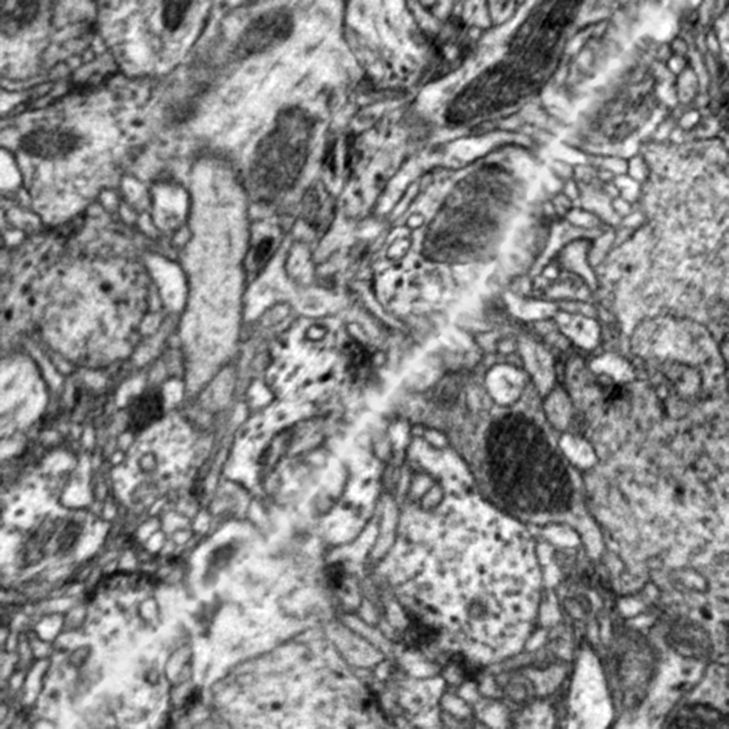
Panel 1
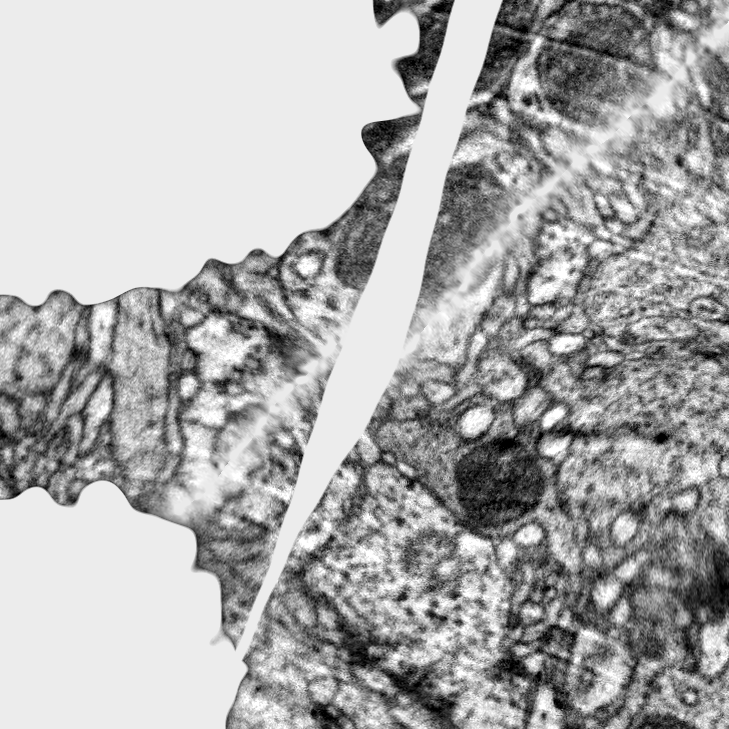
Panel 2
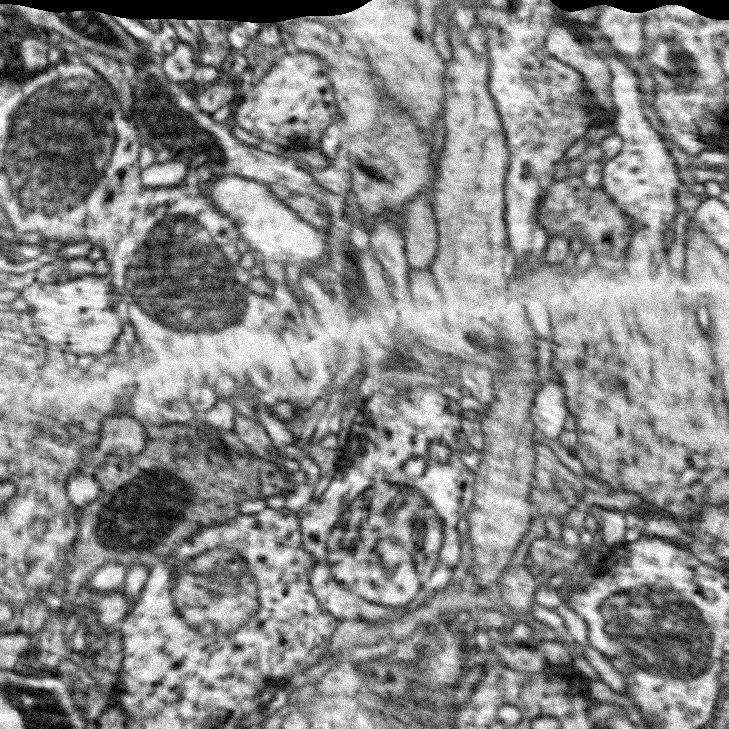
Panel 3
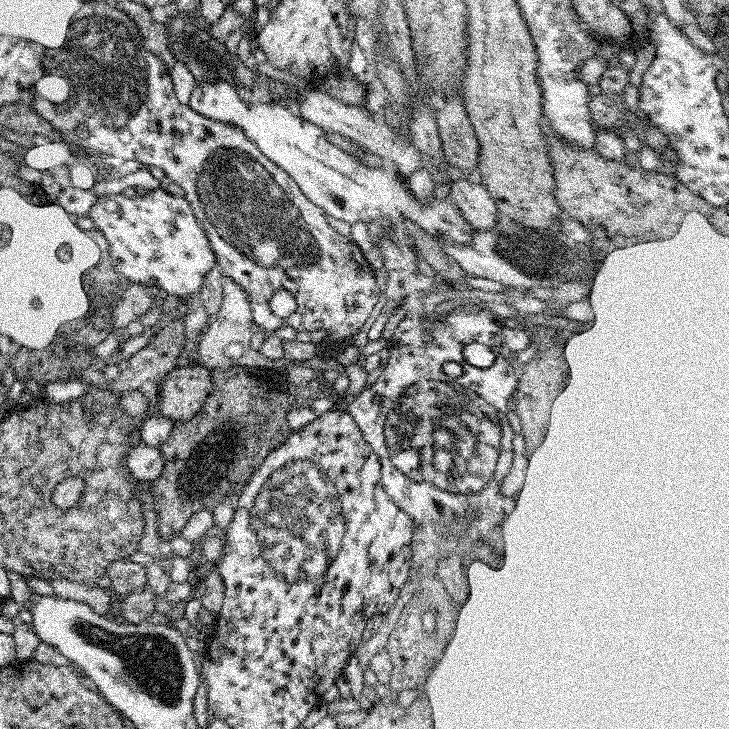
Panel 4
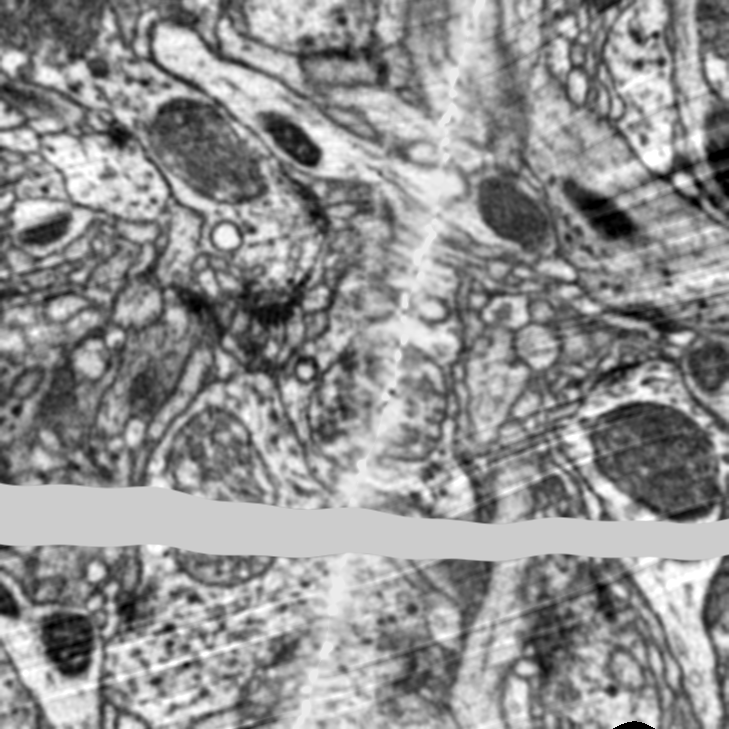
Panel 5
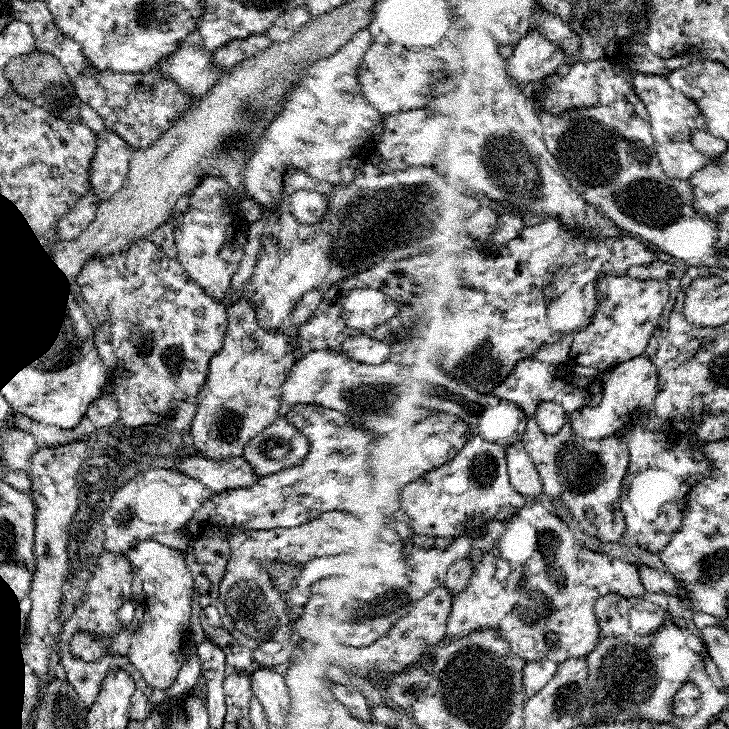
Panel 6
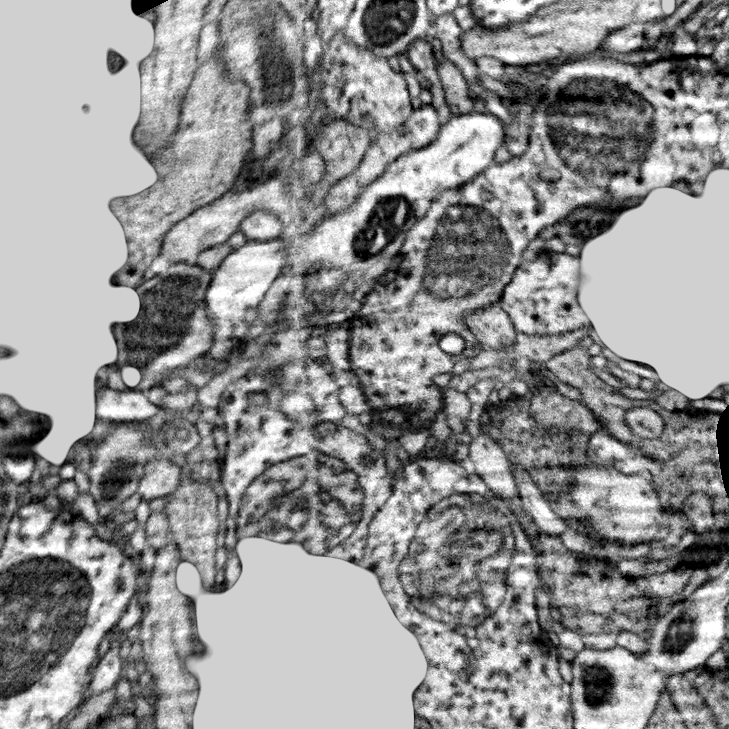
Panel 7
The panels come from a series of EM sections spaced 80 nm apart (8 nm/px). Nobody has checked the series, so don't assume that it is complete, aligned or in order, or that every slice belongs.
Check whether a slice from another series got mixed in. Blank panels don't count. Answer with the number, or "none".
6

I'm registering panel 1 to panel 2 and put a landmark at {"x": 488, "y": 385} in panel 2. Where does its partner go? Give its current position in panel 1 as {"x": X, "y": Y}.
{"x": 513, "y": 348}

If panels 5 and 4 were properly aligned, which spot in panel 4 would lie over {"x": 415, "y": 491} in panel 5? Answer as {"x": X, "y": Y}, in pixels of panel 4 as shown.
{"x": 474, "y": 536}

